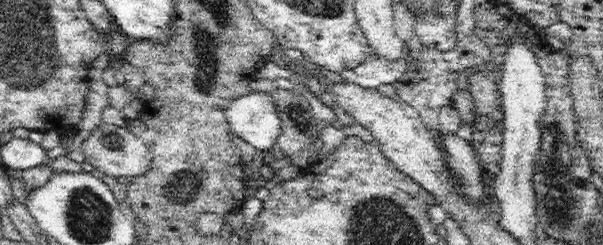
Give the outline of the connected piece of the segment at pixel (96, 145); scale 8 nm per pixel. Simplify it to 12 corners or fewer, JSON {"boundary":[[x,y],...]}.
{"boundary":[[102,122],[83,141],[85,162],[131,180],[152,153],[127,128]]}

